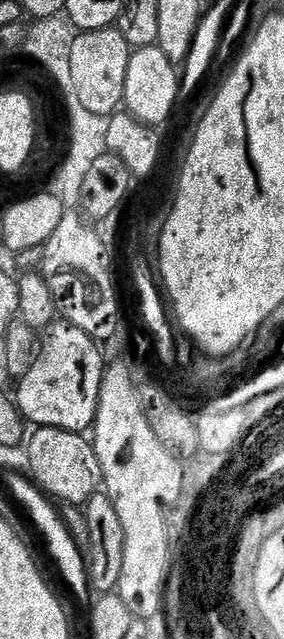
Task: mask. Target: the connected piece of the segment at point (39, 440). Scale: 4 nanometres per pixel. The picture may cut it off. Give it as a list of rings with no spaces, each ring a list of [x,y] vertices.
[[[41,426],[35,433],[26,442],[28,466],[32,469],[31,481],[45,495],[60,504],[83,507],[94,495],[101,493],[104,484],[102,464],[96,455],[96,447],[83,433],[75,434],[53,426]]]

